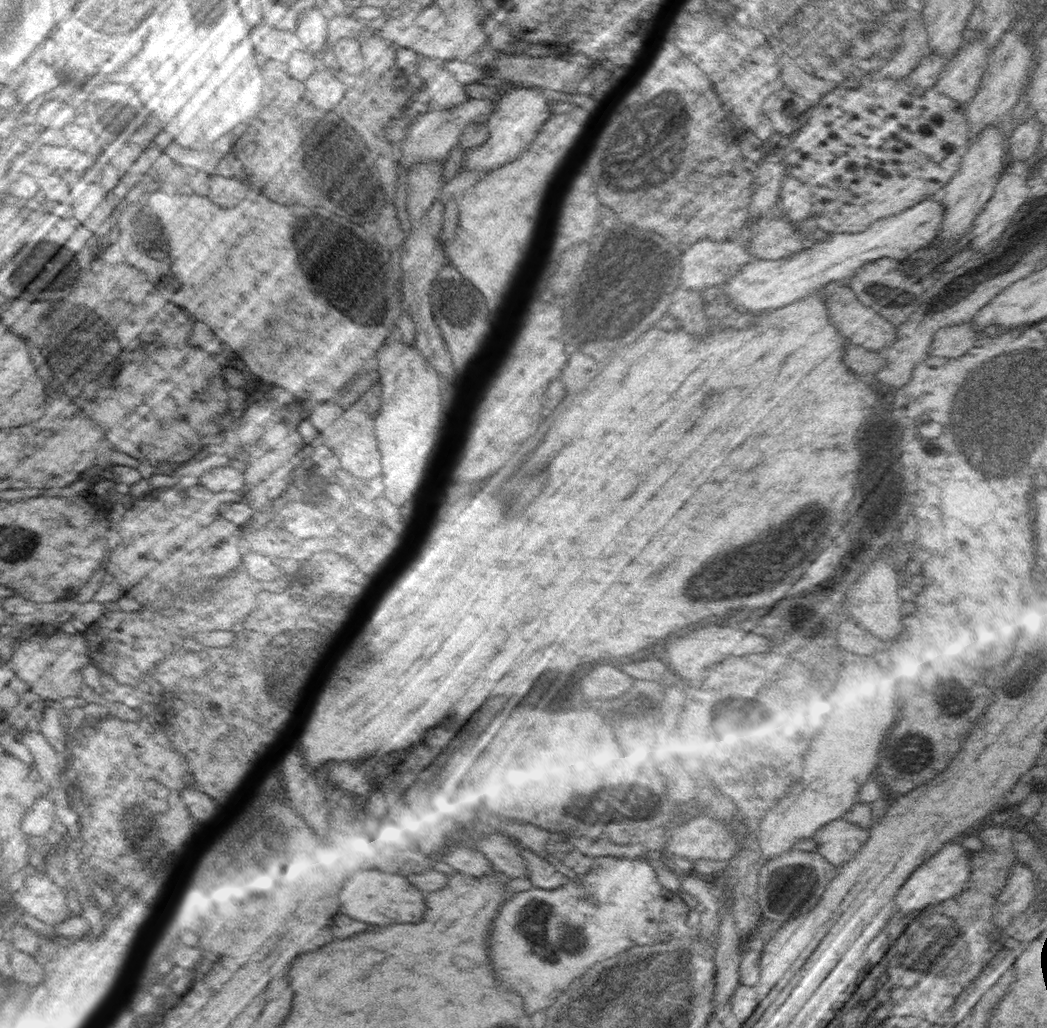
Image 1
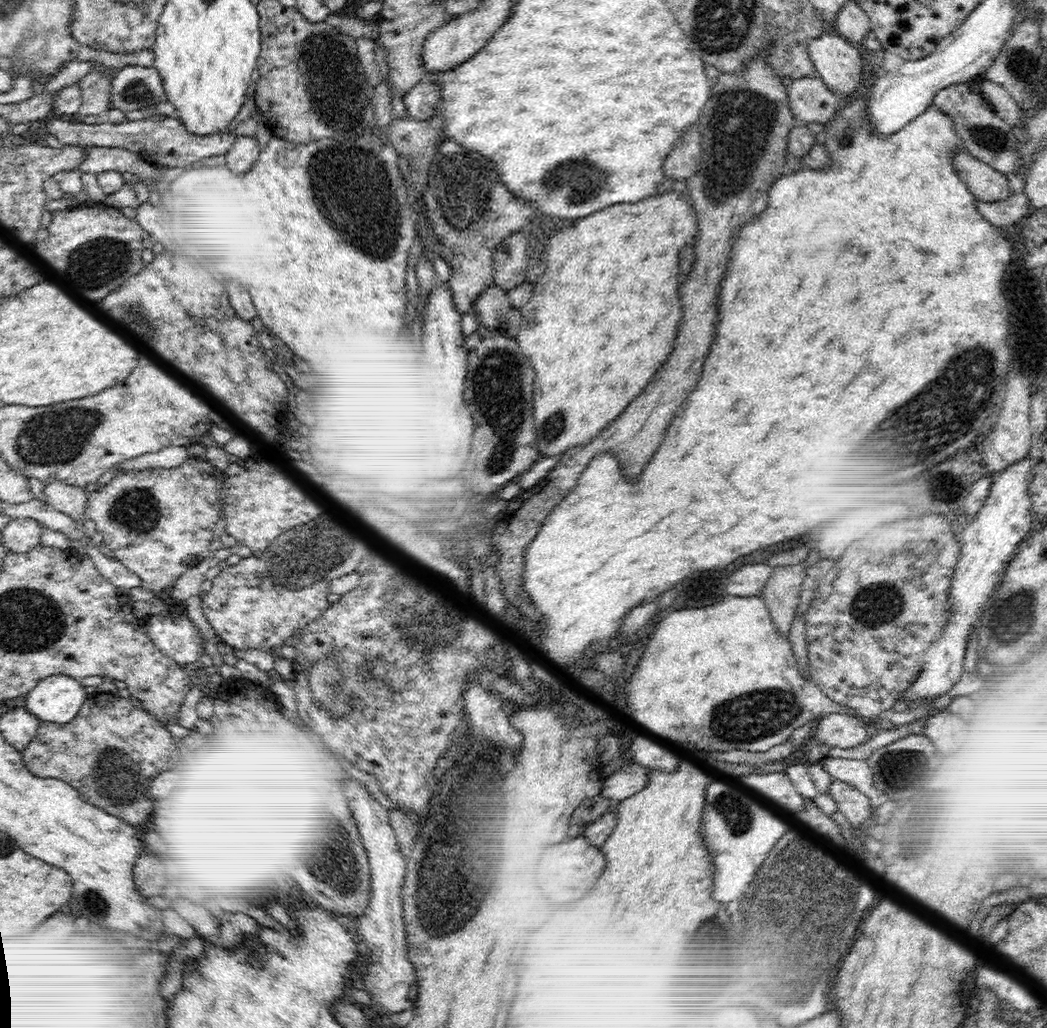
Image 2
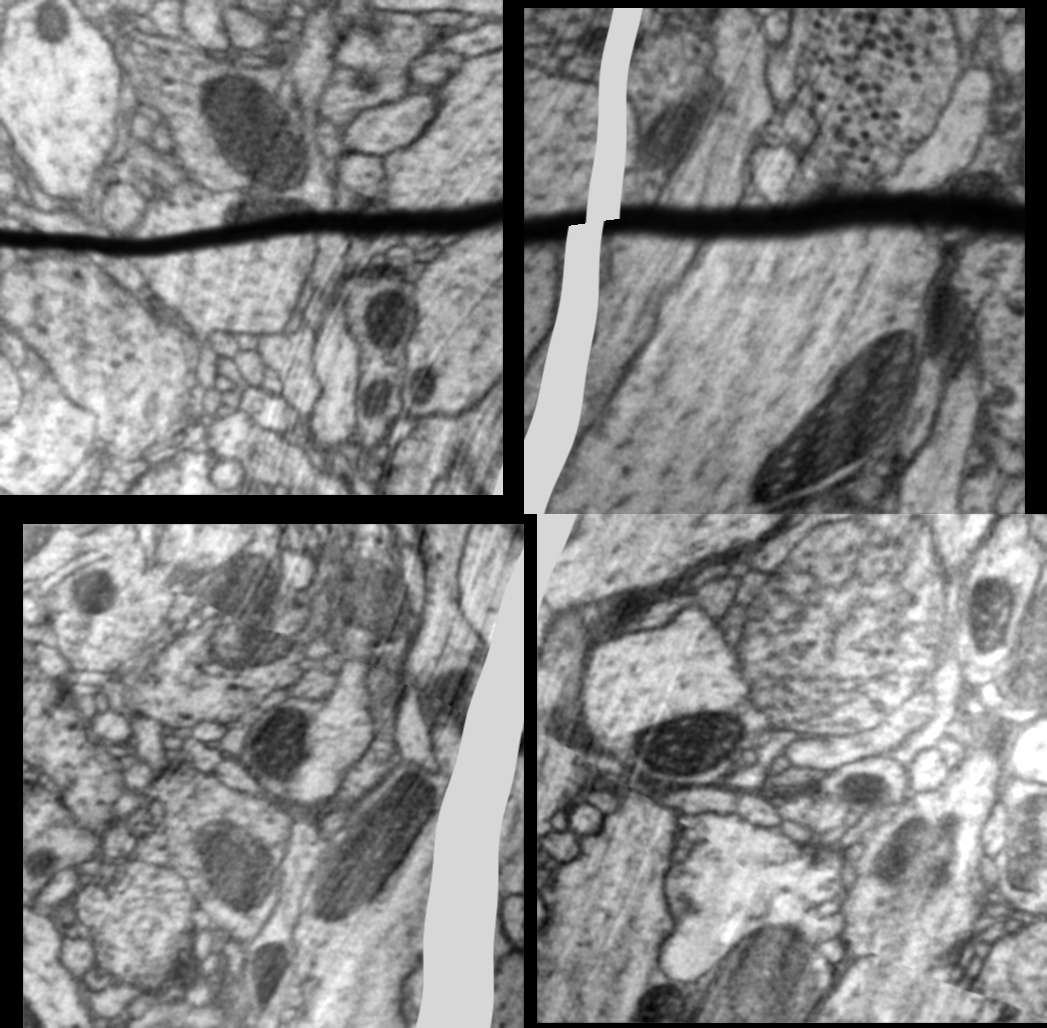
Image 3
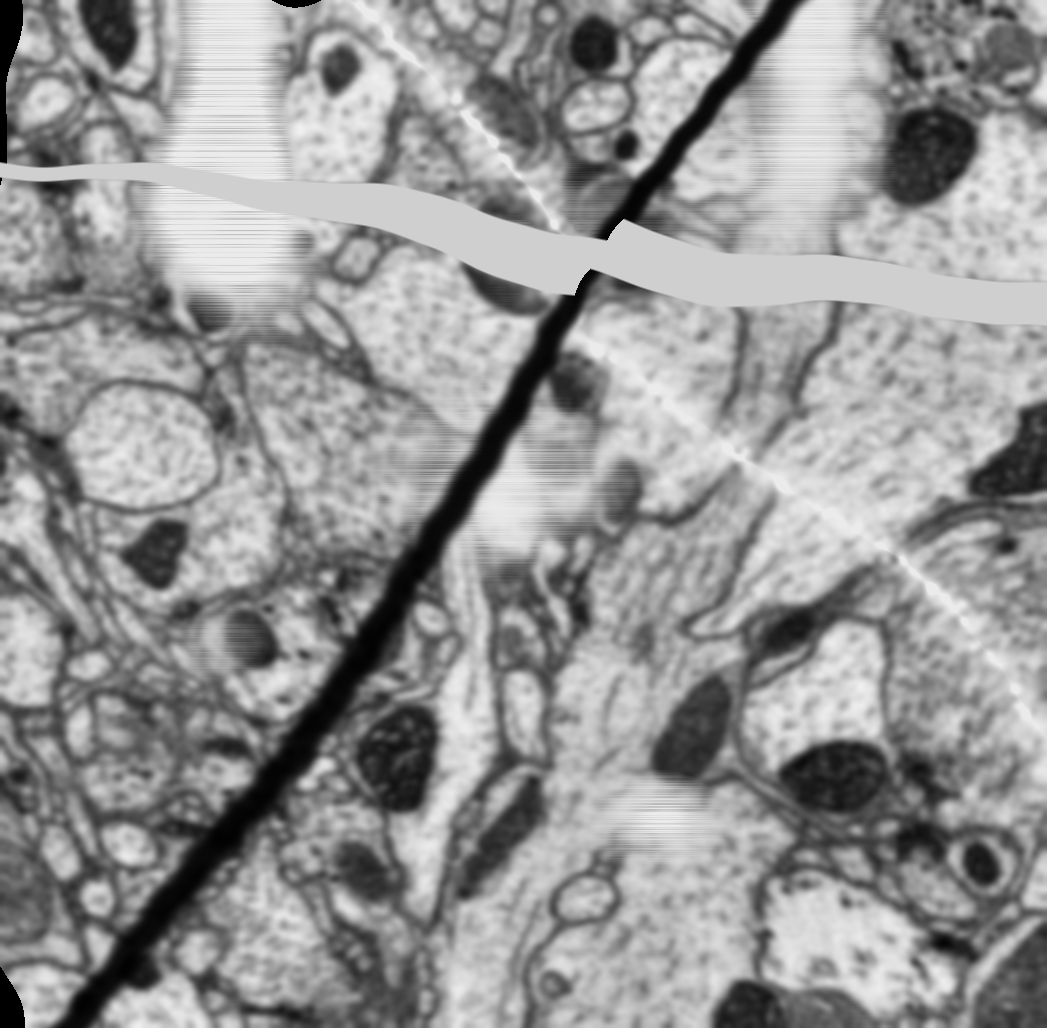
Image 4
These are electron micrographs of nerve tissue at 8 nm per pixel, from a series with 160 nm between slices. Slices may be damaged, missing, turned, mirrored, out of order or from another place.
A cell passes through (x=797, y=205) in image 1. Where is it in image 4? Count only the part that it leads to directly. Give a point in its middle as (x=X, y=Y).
(x=873, y=65)

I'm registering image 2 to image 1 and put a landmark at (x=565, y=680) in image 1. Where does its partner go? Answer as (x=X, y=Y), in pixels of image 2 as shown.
(x=723, y=586)

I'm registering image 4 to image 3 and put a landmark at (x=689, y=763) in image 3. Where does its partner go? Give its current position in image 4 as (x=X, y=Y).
(x=831, y=810)

